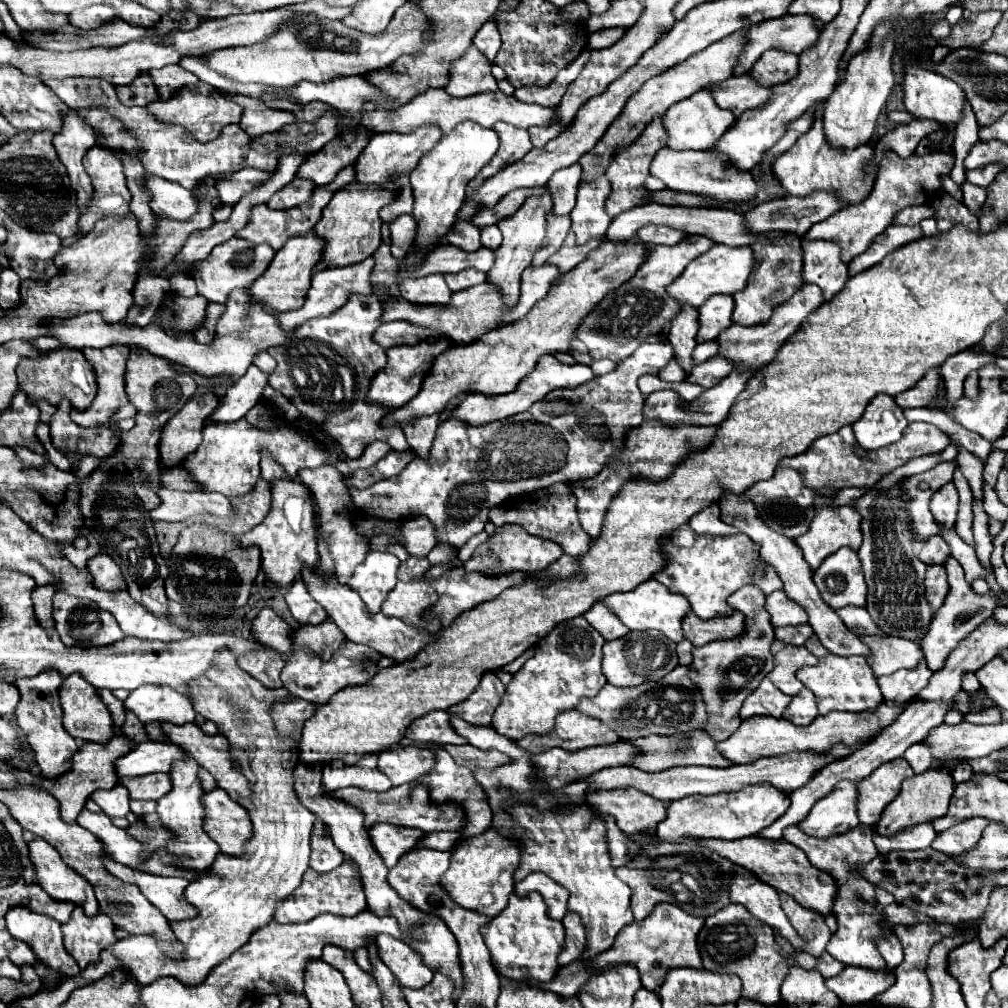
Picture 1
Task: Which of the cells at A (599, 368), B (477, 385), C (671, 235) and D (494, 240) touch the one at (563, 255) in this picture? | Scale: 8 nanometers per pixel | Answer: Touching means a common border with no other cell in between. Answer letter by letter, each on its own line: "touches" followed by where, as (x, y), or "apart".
A: apart
B: touches (583, 259)
C: apart
D: apart

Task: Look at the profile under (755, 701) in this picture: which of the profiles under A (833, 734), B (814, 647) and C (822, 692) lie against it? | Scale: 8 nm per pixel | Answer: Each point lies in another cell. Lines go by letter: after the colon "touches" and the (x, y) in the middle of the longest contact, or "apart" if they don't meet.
A: touches (762, 715)
B: apart
C: apart

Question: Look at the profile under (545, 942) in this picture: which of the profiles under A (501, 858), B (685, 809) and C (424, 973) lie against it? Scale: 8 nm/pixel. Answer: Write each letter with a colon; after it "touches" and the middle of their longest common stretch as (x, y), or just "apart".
A: touches (505, 907)
B: apart
C: apart

